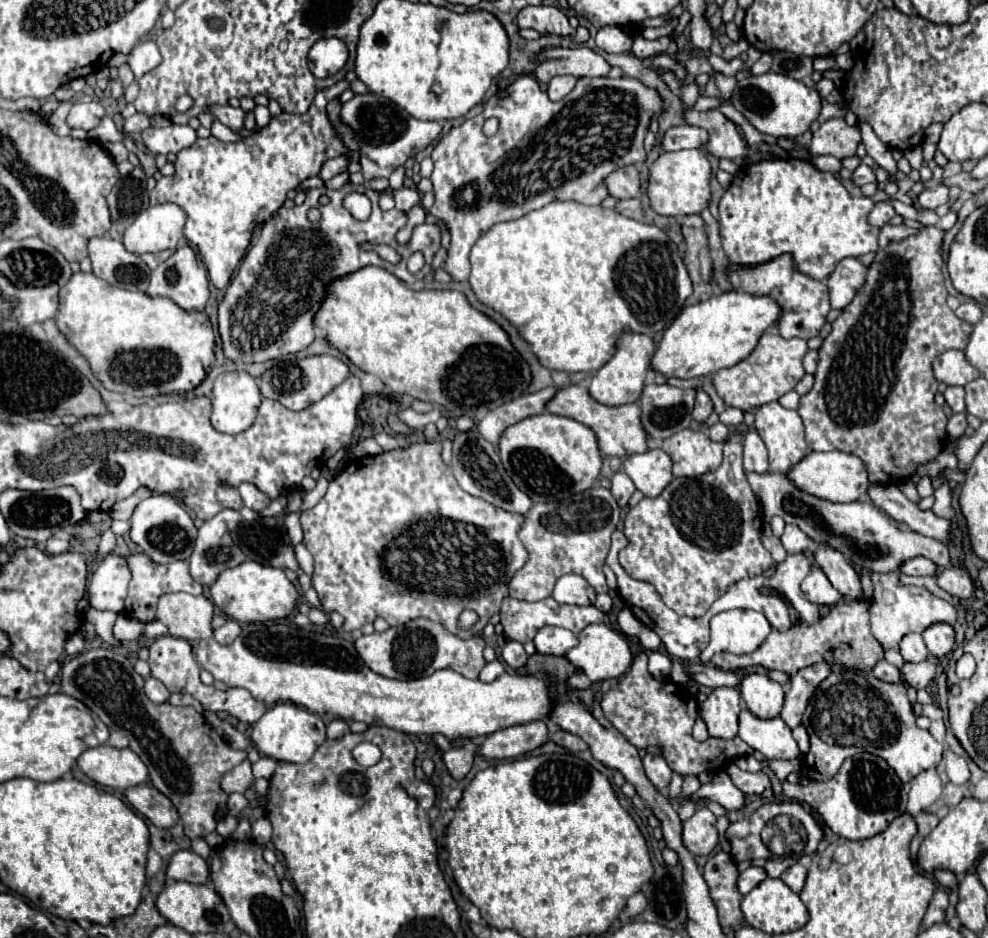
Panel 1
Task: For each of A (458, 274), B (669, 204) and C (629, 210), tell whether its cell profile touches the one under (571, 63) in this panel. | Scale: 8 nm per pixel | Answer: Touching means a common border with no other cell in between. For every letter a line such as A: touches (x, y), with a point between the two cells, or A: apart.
A: touches (592, 77)
B: apart
C: apart

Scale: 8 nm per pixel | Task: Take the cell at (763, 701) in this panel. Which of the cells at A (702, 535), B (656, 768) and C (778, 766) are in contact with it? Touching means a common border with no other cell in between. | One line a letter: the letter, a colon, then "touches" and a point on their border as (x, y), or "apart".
A: apart
B: apart
C: apart

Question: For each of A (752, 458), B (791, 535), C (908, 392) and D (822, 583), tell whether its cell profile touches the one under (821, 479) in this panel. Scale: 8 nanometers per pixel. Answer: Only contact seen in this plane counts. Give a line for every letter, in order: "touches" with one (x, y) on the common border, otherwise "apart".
A: apart
B: apart
C: touches (851, 454)
D: apart

